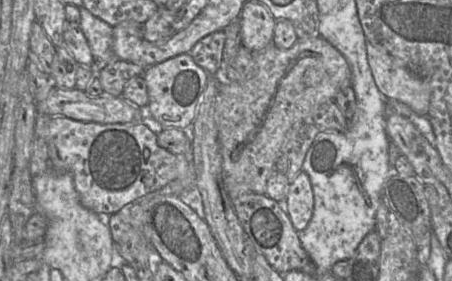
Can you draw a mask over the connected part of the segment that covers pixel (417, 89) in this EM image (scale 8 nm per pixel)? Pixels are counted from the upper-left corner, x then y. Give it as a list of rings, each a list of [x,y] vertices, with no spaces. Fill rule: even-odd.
[[[367,41],[366,51],[374,81],[382,96],[406,104],[418,115],[427,116],[431,96],[429,85]]]

